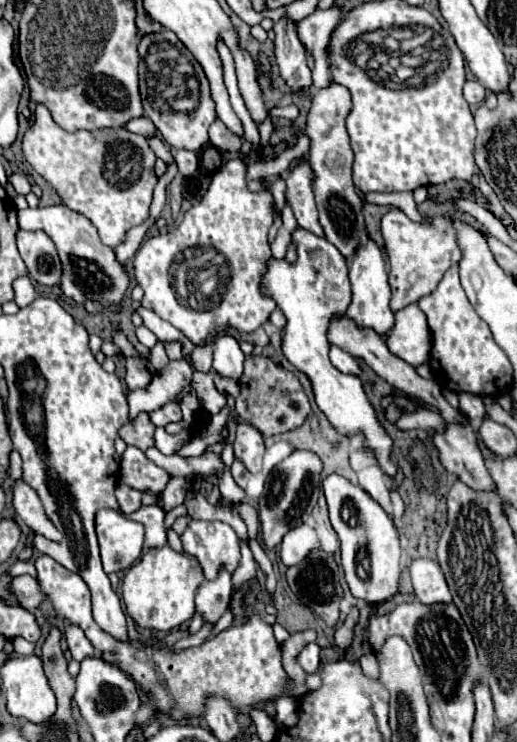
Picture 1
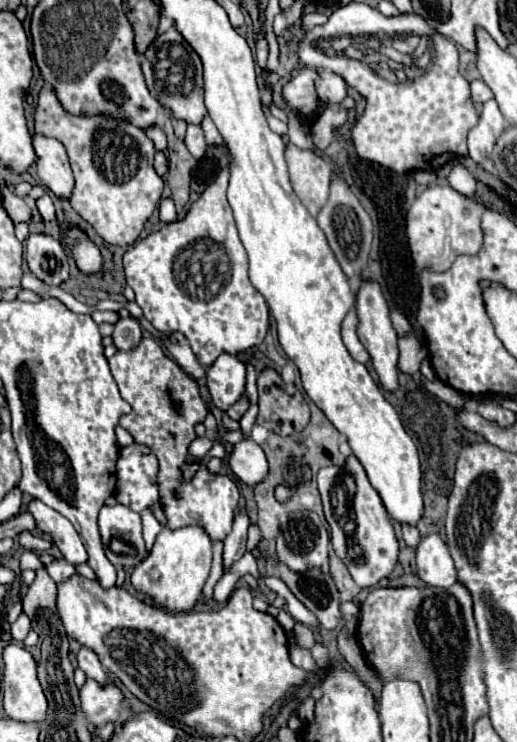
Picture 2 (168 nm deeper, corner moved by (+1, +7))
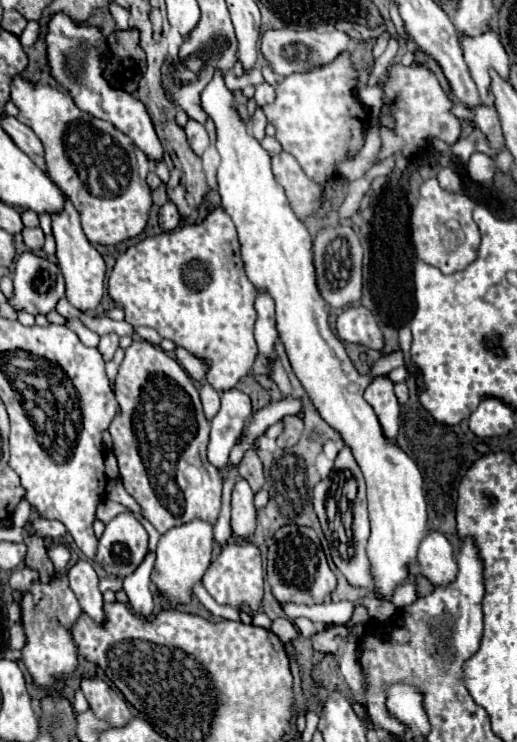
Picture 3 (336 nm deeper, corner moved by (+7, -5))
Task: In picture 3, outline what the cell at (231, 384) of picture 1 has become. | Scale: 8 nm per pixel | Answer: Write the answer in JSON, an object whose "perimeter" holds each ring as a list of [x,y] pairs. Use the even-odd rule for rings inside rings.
{"perimeter":[[[246,450],[244,458],[242,458],[240,466],[238,466],[238,472],[240,472],[240,478],[244,478],[254,492],[258,492],[258,490],[264,486],[262,462],[260,462],[260,458],[256,456],[254,450]]]}

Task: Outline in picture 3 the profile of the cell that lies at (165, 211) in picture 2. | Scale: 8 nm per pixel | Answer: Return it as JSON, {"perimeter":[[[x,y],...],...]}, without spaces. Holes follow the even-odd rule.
{"perimeter":[[[166,202],[160,208],[160,228],[162,230],[174,230],[180,224],[180,214],[172,202]]]}

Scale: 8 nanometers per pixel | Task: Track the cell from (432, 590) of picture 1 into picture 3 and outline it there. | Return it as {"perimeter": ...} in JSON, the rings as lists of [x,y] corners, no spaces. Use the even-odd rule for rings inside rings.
{"perimeter":[[[430,532],[420,542],[418,566],[420,566],[420,574],[426,580],[430,580],[436,588],[448,586],[456,578],[456,572],[458,572],[458,566],[452,554],[452,546],[438,532]]]}

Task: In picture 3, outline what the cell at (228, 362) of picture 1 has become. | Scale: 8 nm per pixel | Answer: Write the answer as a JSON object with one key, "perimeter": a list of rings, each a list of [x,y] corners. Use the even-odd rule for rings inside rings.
{"perimeter":[[[238,388],[224,390],[220,394],[220,410],[212,418],[208,460],[216,468],[228,464],[228,452],[236,444],[236,438],[242,434],[246,418],[252,414],[250,398]]]}

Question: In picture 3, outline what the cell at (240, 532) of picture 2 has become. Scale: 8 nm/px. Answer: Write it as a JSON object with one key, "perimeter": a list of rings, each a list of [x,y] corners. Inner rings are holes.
{"perimeter":[[[238,478],[232,492],[232,536],[238,540],[250,540],[256,530],[256,508],[254,508],[254,492],[248,482]]]}

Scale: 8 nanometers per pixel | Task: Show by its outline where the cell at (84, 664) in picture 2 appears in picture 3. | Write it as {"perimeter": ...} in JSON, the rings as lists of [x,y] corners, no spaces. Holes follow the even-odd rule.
{"perimeter":[[[82,678],[80,690],[84,692],[92,712],[110,722],[112,726],[124,726],[132,720],[132,712],[122,694],[118,694],[110,684],[100,678]]]}

